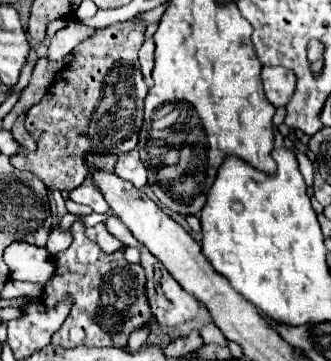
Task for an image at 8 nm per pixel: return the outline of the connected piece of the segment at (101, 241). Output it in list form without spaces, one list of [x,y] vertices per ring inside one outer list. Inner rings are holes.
[[[103,222],[97,224],[97,226],[93,226],[93,228],[87,228],[85,234],[87,234],[89,240],[97,242],[97,244],[101,246],[101,250],[107,252],[107,254],[111,254],[111,252],[115,252],[115,250],[119,250],[119,248],[123,246],[121,240],[113,238],[113,234],[109,234],[109,232],[105,230],[105,224],[103,224]]]

